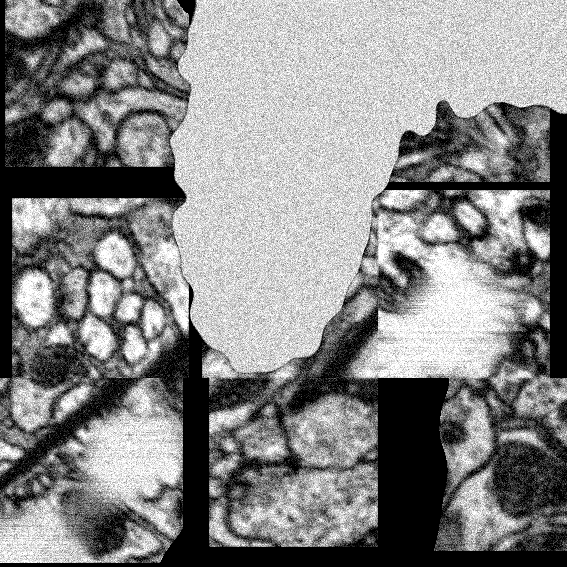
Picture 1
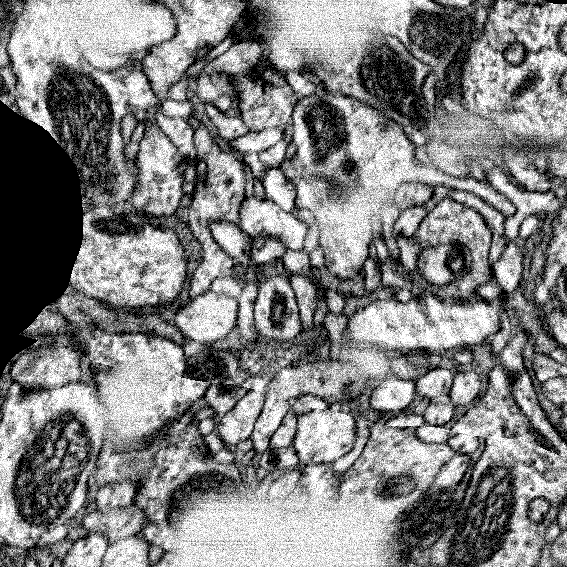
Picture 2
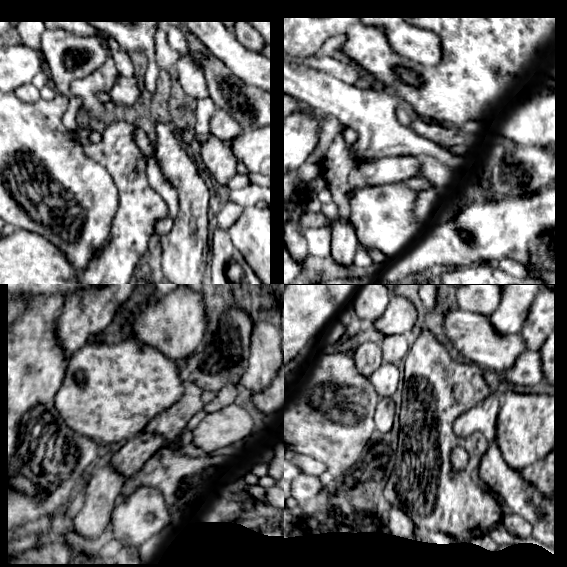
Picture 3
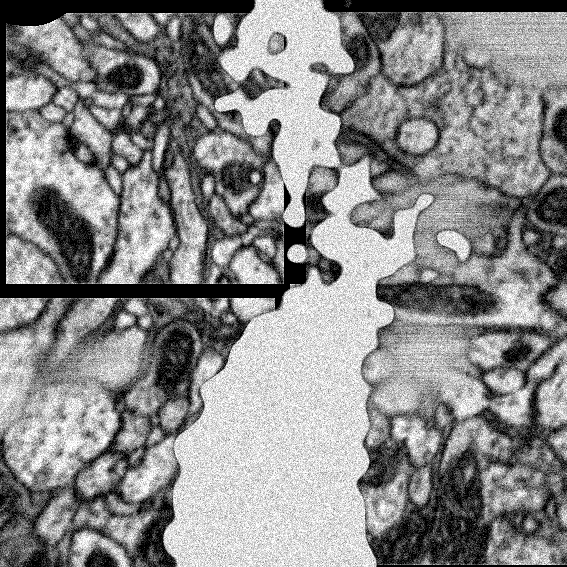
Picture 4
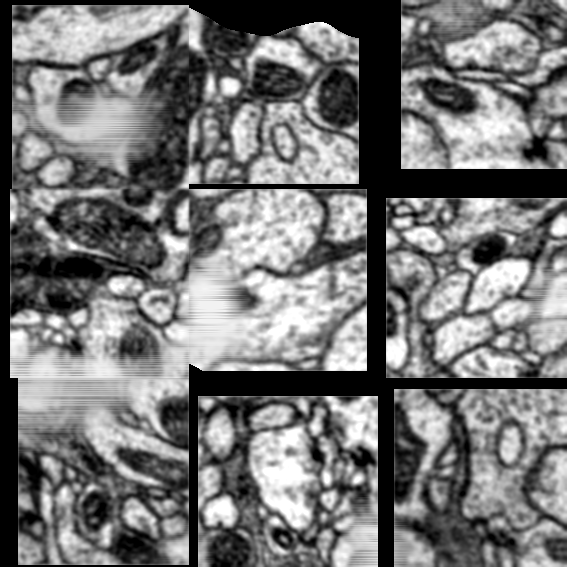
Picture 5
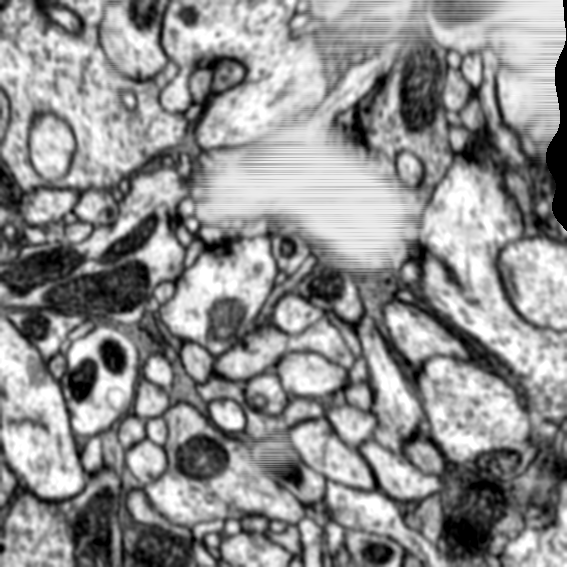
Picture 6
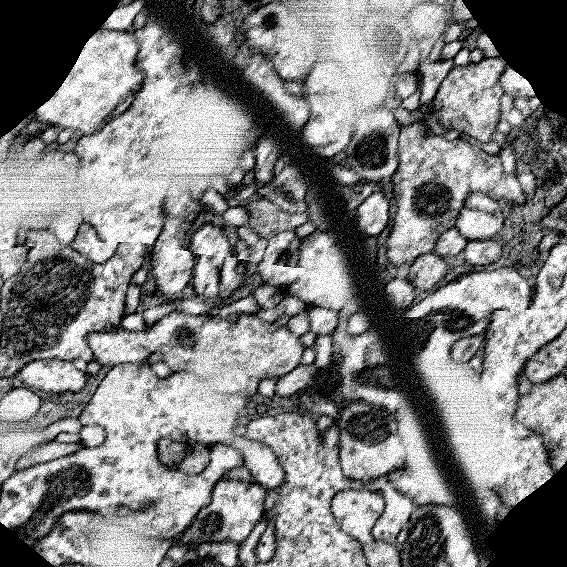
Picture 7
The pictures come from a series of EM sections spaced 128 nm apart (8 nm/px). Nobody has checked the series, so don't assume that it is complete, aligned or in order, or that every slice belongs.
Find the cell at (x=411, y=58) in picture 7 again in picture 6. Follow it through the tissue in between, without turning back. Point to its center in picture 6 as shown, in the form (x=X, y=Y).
(x=335, y=533)

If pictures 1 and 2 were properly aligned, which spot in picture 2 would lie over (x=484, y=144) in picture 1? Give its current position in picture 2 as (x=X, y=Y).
(x=87, y=169)

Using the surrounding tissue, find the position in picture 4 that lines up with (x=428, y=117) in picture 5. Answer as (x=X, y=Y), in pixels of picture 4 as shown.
(x=57, y=274)

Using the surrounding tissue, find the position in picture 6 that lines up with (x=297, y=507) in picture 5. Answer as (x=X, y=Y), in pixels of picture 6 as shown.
(x=250, y=258)

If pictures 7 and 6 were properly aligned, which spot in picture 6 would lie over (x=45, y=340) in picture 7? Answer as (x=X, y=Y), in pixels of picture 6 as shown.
(x=396, y=44)

